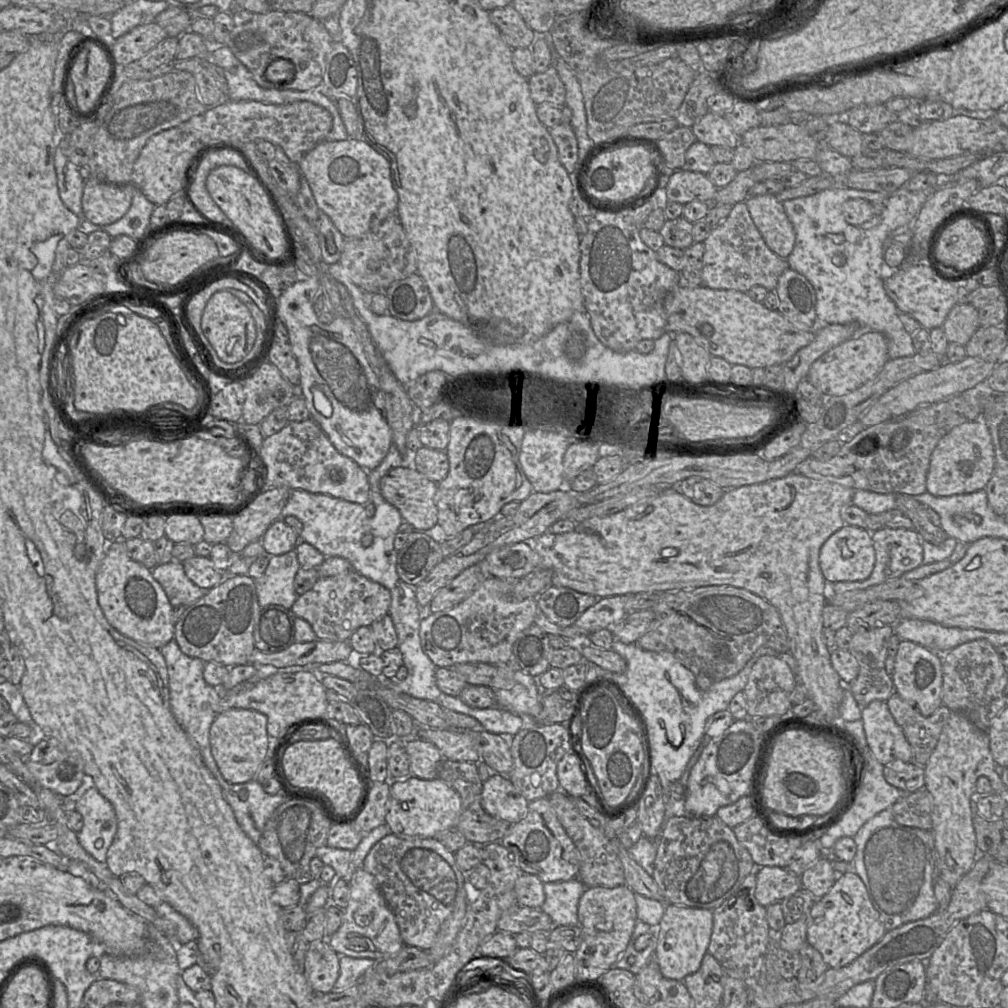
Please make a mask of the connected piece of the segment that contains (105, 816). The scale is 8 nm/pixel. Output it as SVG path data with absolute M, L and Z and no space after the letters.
M96 787L88 789L76 803L84 825L77 833L81 846L98 862L106 862L107 851L117 832L117 817L112 804Z

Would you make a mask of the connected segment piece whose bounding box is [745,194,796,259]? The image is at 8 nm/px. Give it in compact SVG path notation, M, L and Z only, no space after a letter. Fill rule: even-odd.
M771 194L749 196L745 203L766 245L780 258L787 259L796 237L783 203Z

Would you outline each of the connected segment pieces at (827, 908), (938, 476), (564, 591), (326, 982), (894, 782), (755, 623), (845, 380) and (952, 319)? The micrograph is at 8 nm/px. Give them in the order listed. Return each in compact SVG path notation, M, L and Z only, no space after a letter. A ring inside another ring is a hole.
M854 871L837 874L833 886L815 900L809 912L807 942L820 952L828 968L850 964L878 943L885 933L885 926L870 901L866 886Z
M982 419L954 427L940 439L930 458L926 492L933 496L968 494L984 489L995 470L991 433Z
M551 586L537 597L537 604L539 611L550 621L560 627L569 627L599 599L567 587Z
M327 939L313 941L305 954L302 971L315 993L329 993L339 977L338 953Z
M915 762L885 765L884 778L890 785L909 793L925 788L925 769Z
M712 585L688 590L668 590L651 610L655 618L649 630L635 643L647 651L670 653L695 675L706 675L713 681L736 675L760 647L790 652L789 638L778 610L762 597L743 588Z
M862 330L819 357L811 365L807 378L824 396L841 396L872 380L888 360L886 337L877 331Z
M956 304L942 328L949 343L965 346L980 327L978 310L972 304Z

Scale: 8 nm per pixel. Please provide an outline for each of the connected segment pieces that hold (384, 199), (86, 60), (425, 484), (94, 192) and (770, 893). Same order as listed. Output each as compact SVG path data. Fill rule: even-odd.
M325 139L306 153L299 163L294 164L308 182L320 211L331 219L345 239L376 231L388 216L396 213L399 198L391 180L390 162L365 139Z
M88 43L85 46L73 66L71 78L79 108L90 112L109 80L107 60L96 45Z
M407 464L389 470L380 480L380 491L384 499L399 510L403 521L409 523L414 530L427 531L438 523L435 503L437 484Z
M85 179L82 210L85 219L96 225L108 225L121 219L129 210L136 187Z
M757 866L755 896L764 907L781 902L802 888L801 877L788 868Z

